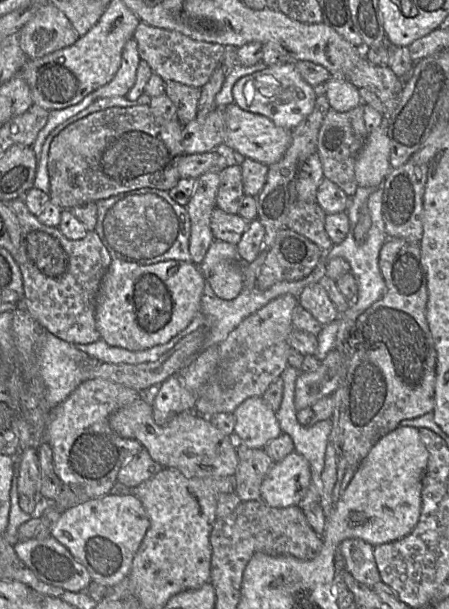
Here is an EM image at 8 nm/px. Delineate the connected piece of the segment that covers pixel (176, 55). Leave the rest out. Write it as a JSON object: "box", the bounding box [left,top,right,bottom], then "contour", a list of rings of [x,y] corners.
{"box":[133,22,225,88],"contour":[[[140,22],[133,38],[137,42],[140,60],[148,63],[153,73],[164,82],[176,81],[191,87],[201,88],[220,65],[225,46],[218,43],[197,41],[178,31],[162,29]]]}

